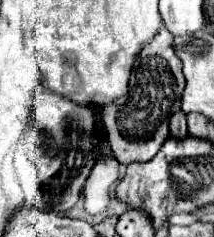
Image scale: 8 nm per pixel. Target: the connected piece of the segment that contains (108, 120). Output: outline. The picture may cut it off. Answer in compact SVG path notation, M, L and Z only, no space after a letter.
M161 27L157 37L137 55L137 61L129 79L127 101L123 97L115 99L103 109L103 125L107 131L107 141L113 149L113 155L121 165L131 165L135 161L149 161L157 155L163 141L169 135L169 117L175 111L177 103L165 103L171 97L179 97L179 91L185 87L185 79L181 75L181 61L173 51L173 35Z

